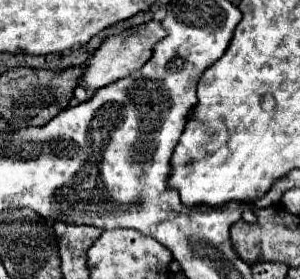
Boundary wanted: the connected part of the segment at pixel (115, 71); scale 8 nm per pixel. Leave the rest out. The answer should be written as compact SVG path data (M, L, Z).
M149 21L145 25L139 25L139 27L133 27L133 29L127 29L123 31L121 35L117 37L109 37L93 55L91 59L87 61L87 69L85 69L85 75L83 75L83 83L91 89L101 89L137 69L141 69L153 55L153 47L161 41L161 37L165 37L167 31L165 27L161 25L161 21Z

